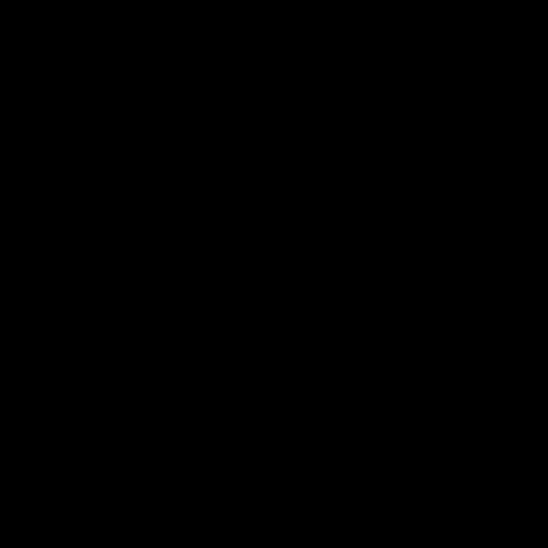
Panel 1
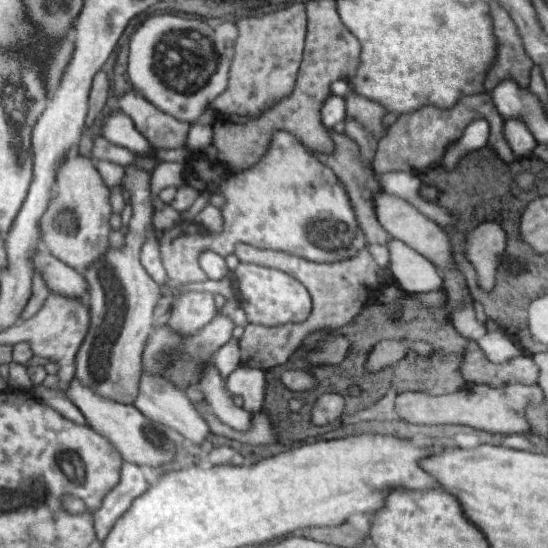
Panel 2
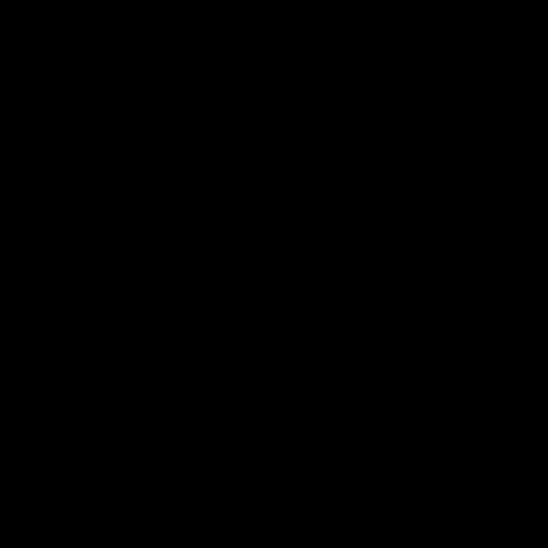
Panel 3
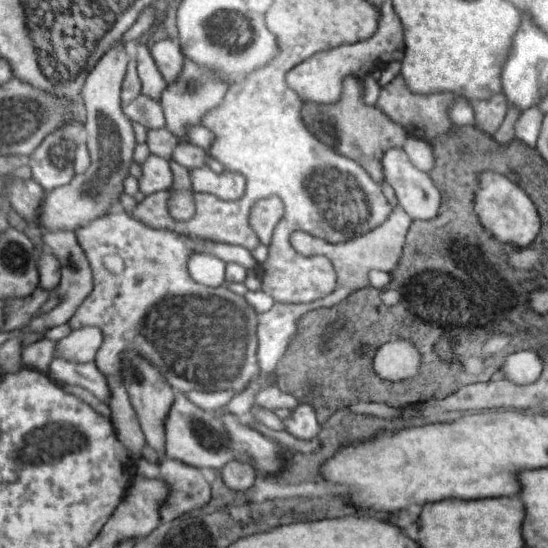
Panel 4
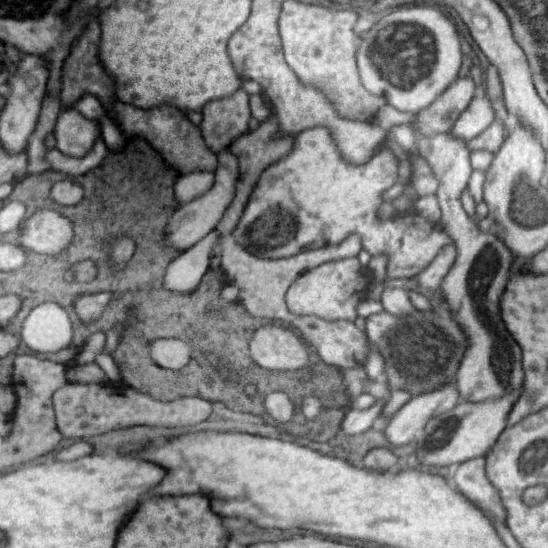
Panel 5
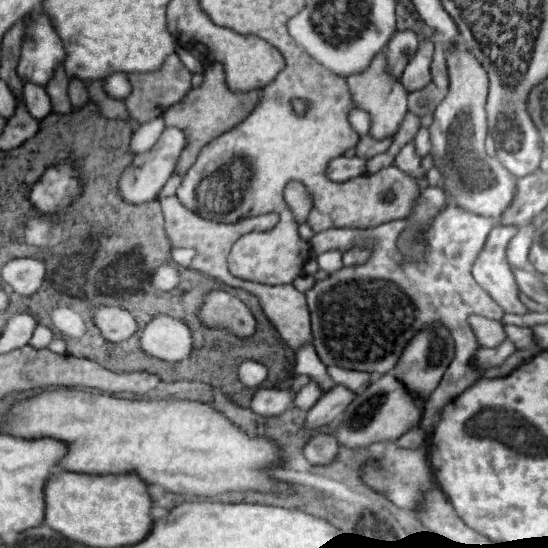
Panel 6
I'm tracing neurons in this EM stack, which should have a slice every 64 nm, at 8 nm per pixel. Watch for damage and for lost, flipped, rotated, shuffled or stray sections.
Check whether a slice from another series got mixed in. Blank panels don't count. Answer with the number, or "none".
none

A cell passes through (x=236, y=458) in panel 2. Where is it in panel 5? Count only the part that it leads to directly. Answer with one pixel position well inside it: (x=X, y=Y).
(x=379, y=461)

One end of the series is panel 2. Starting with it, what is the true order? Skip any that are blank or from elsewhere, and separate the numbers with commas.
2, 5, 6, 4

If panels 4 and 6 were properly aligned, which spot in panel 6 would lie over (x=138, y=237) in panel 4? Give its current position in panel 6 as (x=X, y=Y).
(x=430, y=223)

